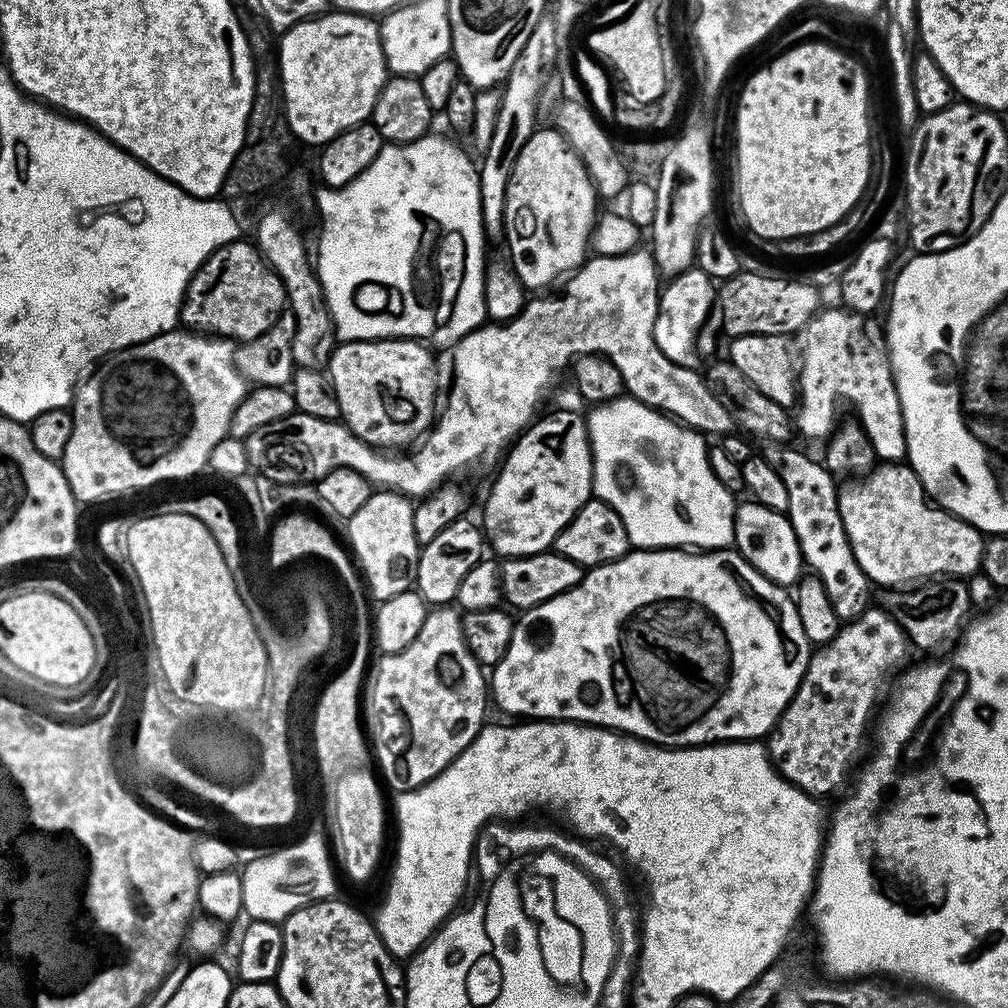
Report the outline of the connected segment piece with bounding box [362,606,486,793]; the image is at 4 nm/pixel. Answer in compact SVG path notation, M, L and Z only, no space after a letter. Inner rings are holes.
M452 606L433 607L414 642L401 652L385 655L376 673L373 676L371 673L366 688L368 709L365 707L362 712L366 722L378 720L382 712L406 714L400 718L412 720L412 726L406 726L400 732L414 732L414 746L374 750L375 759L380 761L379 775L384 775L397 793L410 792L429 784L472 745L486 724L480 688L476 685L477 669L470 663L468 644L464 640L464 622L461 613L454 609ZM440 656L444 657L440 660Z

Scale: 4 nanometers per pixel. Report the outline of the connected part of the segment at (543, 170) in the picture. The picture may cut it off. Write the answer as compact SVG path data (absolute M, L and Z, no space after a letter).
M537 127L522 146L506 186L502 236L508 239L508 252L516 259L515 271L575 272L590 248L596 203L592 179L568 141L555 127Z

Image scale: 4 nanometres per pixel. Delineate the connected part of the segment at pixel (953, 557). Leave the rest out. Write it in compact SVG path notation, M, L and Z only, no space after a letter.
M884 462L863 480L861 488L843 493L838 501L848 544L873 585L903 589L919 585L919 580L971 578L981 571L985 537L971 524L933 506L911 467Z

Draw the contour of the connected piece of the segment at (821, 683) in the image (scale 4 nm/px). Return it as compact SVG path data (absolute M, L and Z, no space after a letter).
M868 606L860 616L845 623L829 644L811 653L808 669L796 691L798 700L789 702L780 715L784 719L782 772L789 781L798 782L813 798L828 796L843 786L852 763L864 748L872 711L905 671L908 652L908 633L895 615Z

